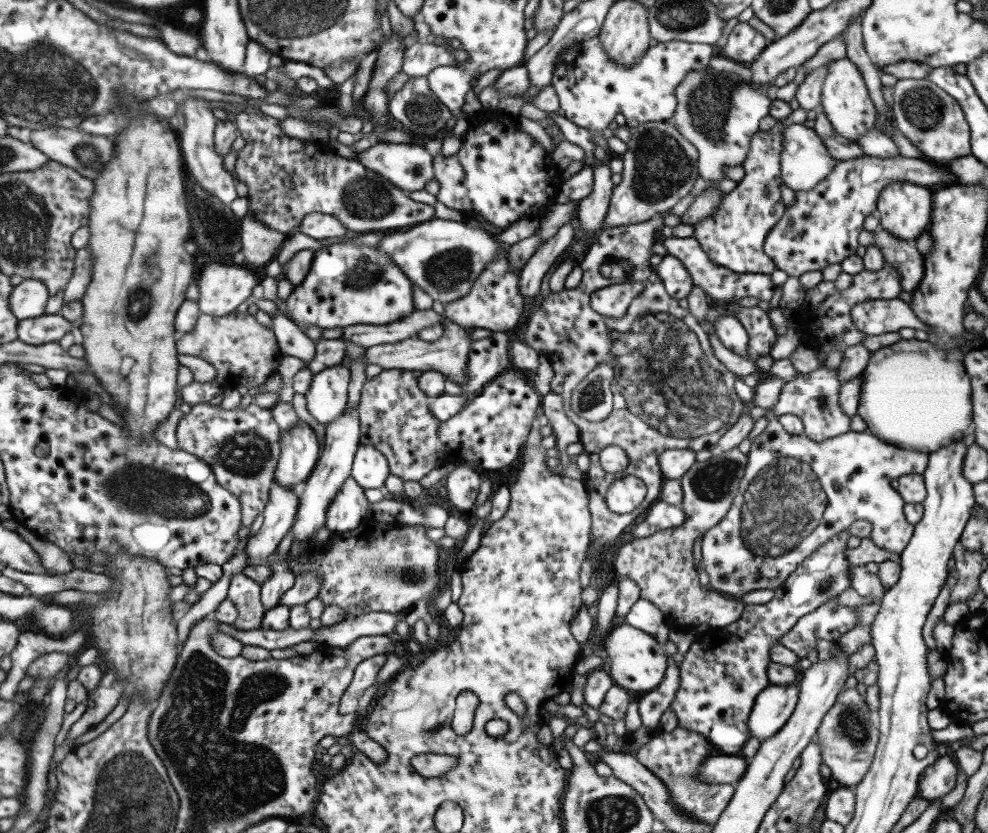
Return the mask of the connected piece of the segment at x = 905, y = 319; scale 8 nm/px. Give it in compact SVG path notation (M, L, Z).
M898 297L892 300L859 302L852 307L850 316L856 328L875 337L898 333L900 328L914 328L926 332L931 329L916 316L908 303Z

